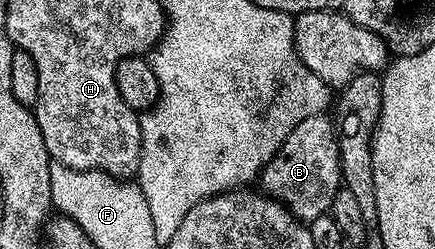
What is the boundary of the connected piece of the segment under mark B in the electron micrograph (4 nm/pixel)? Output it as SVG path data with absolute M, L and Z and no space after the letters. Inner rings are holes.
M327 113L302 120L302 124L298 124L298 128L286 136L280 151L260 171L259 189L305 224L325 217L332 209L334 196L342 188L337 137L333 119Z

